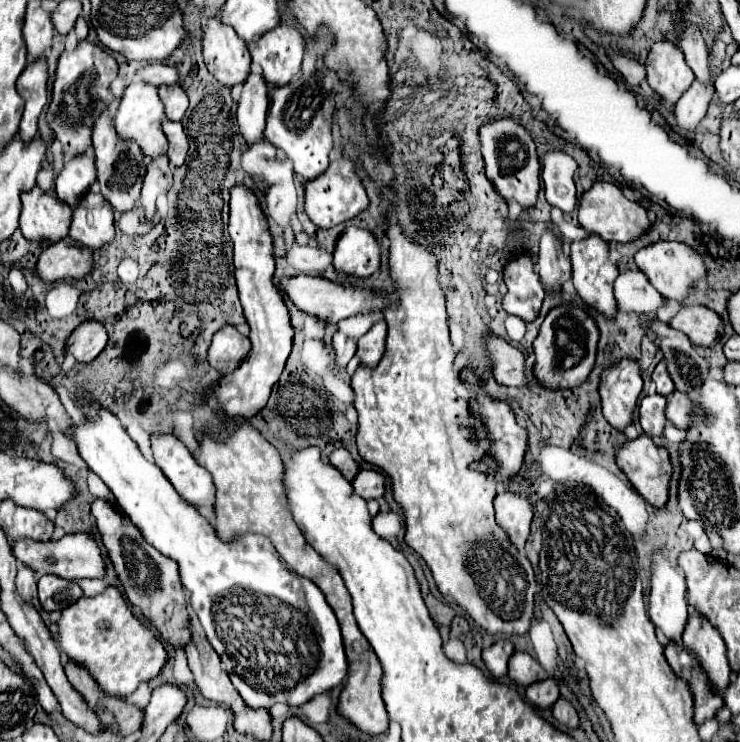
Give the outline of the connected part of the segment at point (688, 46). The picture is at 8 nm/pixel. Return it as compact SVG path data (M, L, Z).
M686 22L682 26L682 40L680 40L680 48L686 56L686 62L688 66L694 70L696 78L702 82L702 84L708 84L712 74L710 74L710 68L708 68L708 48L706 48L706 42L702 38L702 34L698 32L698 28L694 28L694 24Z

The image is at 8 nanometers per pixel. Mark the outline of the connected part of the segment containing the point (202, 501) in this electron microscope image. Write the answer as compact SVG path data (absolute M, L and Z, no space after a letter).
M158 434L158 436L152 436L152 450L154 450L154 460L156 464L160 466L160 470L168 476L170 484L176 488L176 492L192 506L208 506L210 510L214 510L216 502L214 502L214 496L216 496L216 488L212 484L212 476L210 472L206 472L206 468L202 468L190 454L190 450L174 436L168 436L168 434Z

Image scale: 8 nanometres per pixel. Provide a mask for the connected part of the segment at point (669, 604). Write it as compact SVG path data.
M662 552L654 554L652 590L650 590L650 620L670 642L680 642L686 620L686 582L682 572L666 560Z

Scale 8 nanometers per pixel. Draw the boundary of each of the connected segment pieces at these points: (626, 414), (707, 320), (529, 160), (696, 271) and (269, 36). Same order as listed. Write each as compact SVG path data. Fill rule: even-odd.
M620 360L616 366L610 366L602 372L600 378L600 396L602 396L602 414L612 428L624 432L632 424L636 402L642 390L640 366L636 360Z
M686 304L670 320L670 326L676 330L682 330L696 346L714 346L724 328L724 322L710 308Z
M500 116L494 124L486 124L480 130L482 156L486 162L486 176L498 190L498 194L508 202L514 200L522 208L532 208L540 190L540 162L536 156L536 146L530 134L510 116Z
M658 242L658 244L650 244L646 248L642 248L636 256L636 266L646 274L646 278L650 280L650 284L668 300L676 300L676 302L684 302L688 298L688 292L694 288L696 282L706 280L706 264L704 264L704 256L688 246L688 244L680 244L680 242Z
M276 26L250 46L250 54L260 64L266 84L284 86L300 72L304 40L292 26Z

